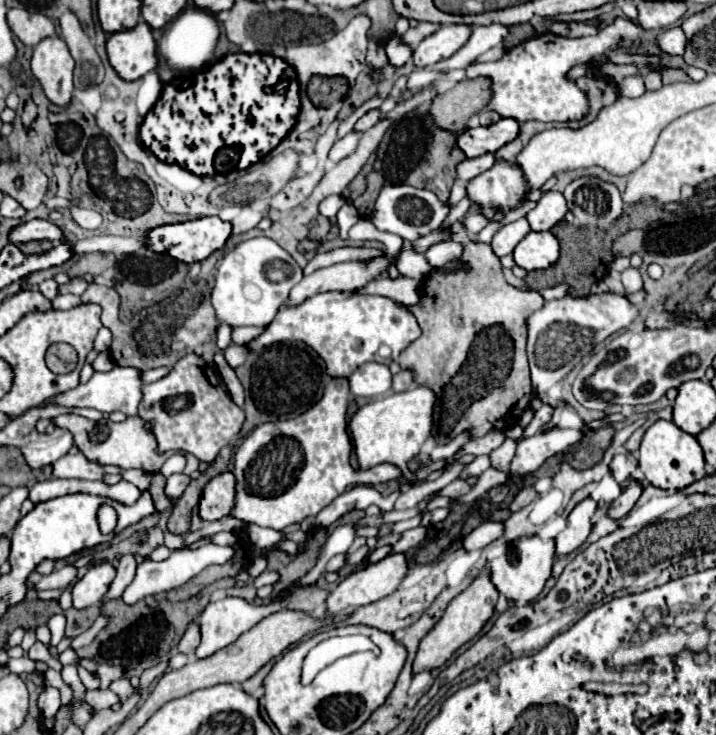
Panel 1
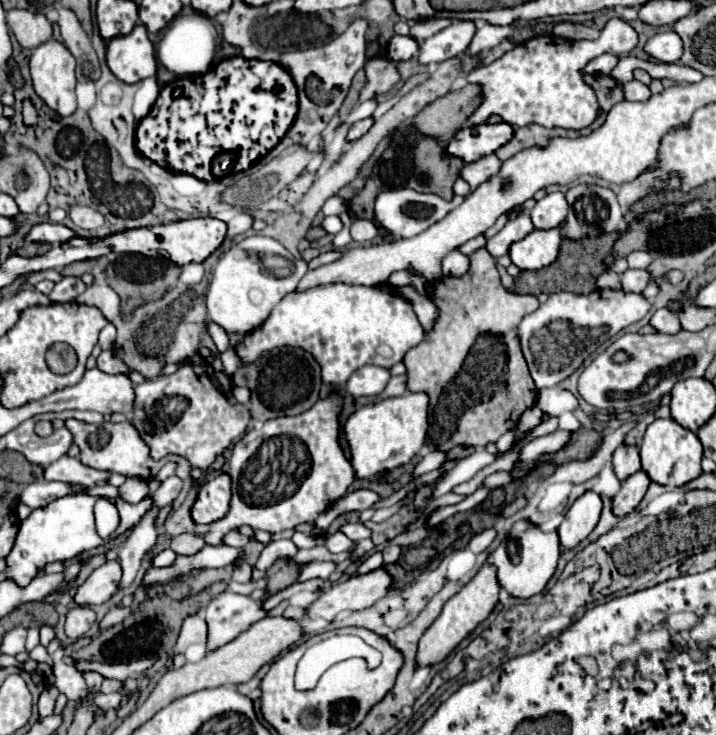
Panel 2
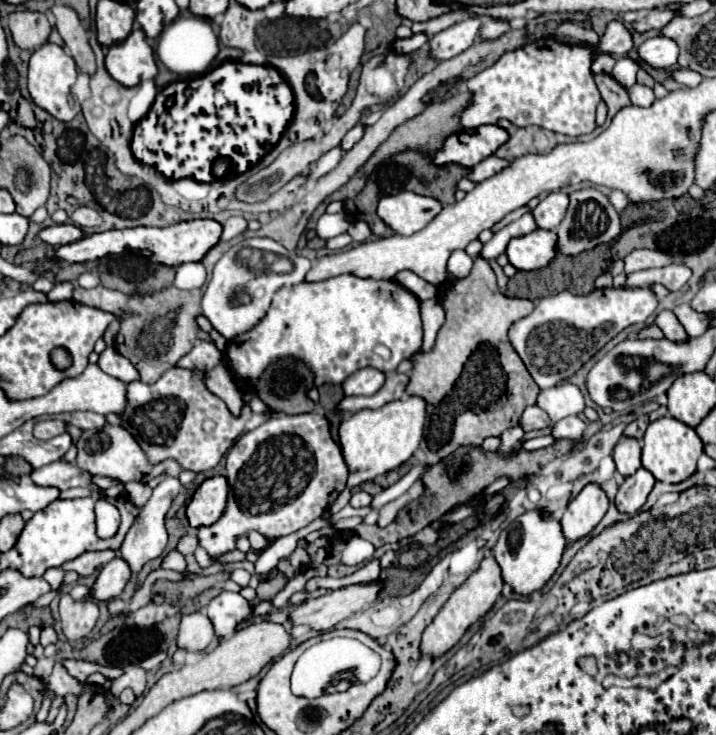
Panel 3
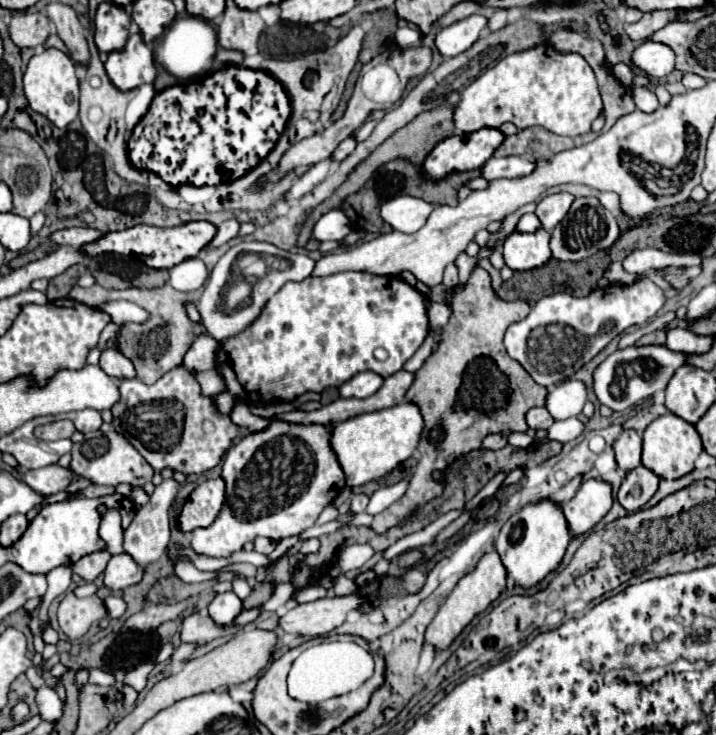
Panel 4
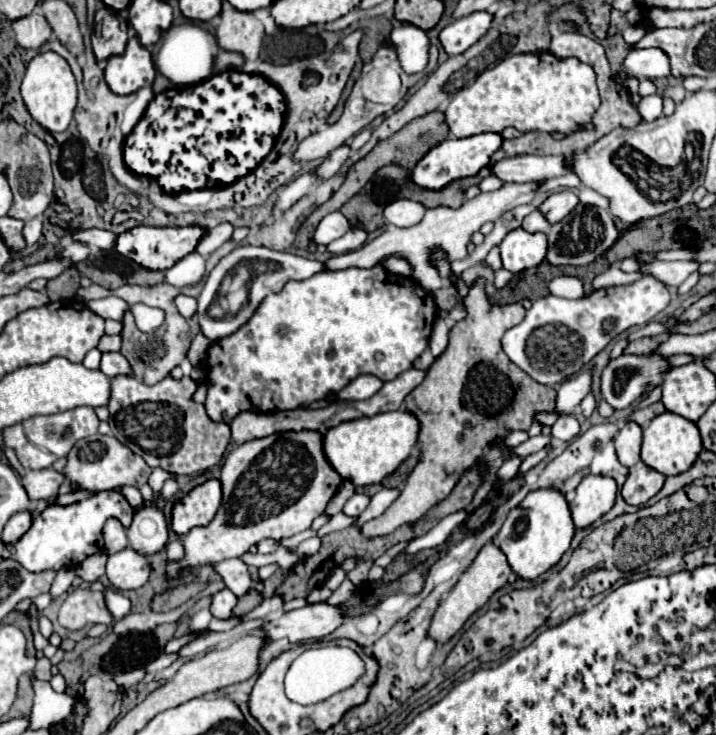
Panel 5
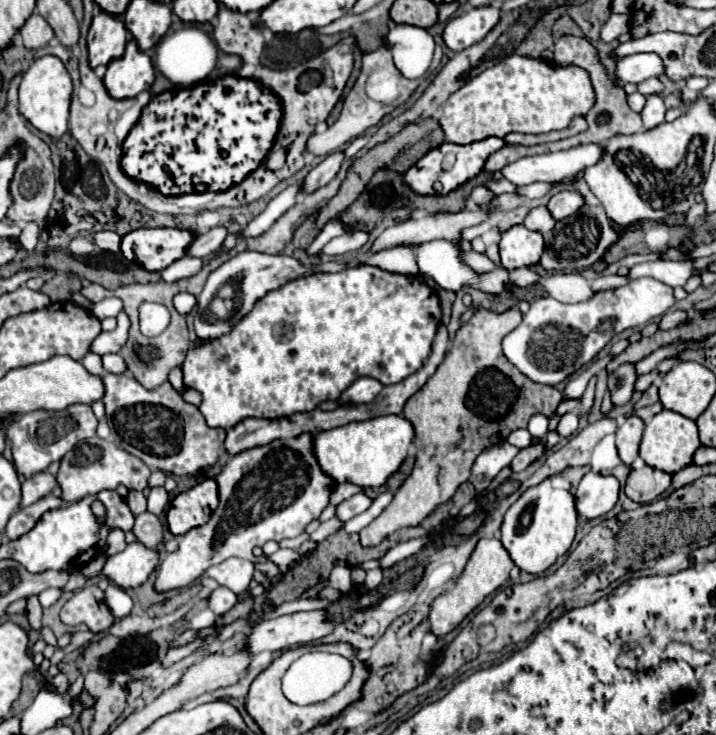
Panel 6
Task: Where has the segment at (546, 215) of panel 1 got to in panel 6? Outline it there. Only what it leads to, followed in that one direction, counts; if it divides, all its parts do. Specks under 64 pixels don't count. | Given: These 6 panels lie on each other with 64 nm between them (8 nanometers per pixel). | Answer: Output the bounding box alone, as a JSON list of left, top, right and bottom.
[548,190,584,220]

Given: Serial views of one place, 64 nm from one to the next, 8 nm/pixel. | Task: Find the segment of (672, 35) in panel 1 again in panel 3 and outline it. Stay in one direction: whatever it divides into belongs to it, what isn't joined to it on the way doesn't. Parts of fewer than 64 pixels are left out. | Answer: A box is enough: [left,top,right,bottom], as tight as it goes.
[638,36,678,70]

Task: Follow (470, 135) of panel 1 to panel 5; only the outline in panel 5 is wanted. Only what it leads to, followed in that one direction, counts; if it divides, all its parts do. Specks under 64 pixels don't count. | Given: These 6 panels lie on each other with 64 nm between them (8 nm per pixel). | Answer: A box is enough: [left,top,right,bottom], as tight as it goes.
[412,132,502,190]

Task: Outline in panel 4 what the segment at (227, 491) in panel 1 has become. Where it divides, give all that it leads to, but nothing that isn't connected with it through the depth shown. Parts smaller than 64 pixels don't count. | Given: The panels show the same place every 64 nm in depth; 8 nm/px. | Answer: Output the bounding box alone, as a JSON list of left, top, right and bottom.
[178,478,224,532]

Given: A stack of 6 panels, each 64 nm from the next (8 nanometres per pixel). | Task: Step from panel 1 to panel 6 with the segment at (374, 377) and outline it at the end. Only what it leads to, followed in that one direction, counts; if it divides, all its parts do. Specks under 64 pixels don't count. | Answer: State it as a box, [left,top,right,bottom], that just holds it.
[340,378,382,404]

